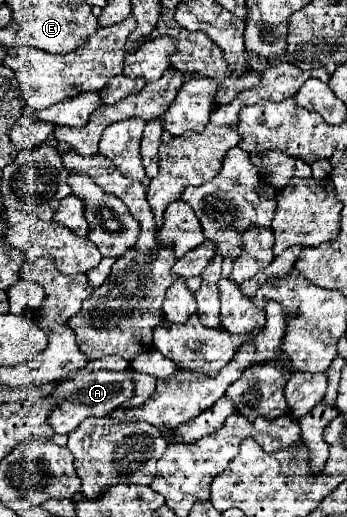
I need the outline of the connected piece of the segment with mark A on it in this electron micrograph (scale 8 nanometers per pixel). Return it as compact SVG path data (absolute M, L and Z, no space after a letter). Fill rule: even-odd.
M91 371L83 375L75 375L71 379L59 381L51 393L45 397L57 399L57 405L51 409L47 423L55 429L55 433L71 433L79 423L89 417L105 417L117 407L121 407L127 399L133 397L133 381L127 371Z

